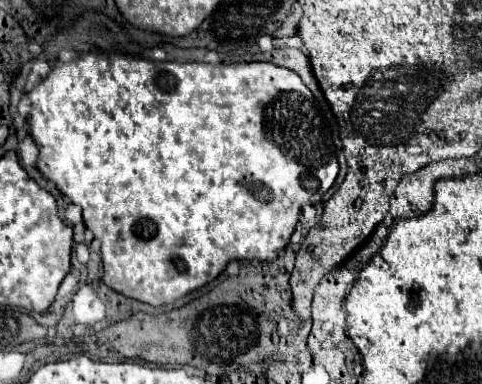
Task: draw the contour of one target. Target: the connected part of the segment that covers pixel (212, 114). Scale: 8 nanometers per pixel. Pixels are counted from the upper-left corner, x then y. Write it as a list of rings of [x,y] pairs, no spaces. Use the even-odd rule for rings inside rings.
[[[89,51],[79,53],[79,57],[69,63],[55,59],[49,75],[43,77],[27,95],[31,99],[27,121],[31,127],[31,137],[39,149],[37,169],[47,179],[55,181],[57,189],[65,193],[71,203],[83,209],[83,221],[87,229],[95,235],[95,239],[101,241],[103,283],[125,297],[149,305],[173,303],[179,297],[211,283],[225,271],[227,263],[233,259],[273,261],[277,257],[277,251],[289,243],[301,207],[309,203],[309,199],[313,199],[313,205],[321,203],[321,197],[331,189],[339,173],[335,145],[333,139],[325,135],[327,125],[315,105],[313,93],[307,89],[307,85],[303,85],[297,73],[271,63],[209,65],[195,61],[151,61],[123,55],[119,51]]]

